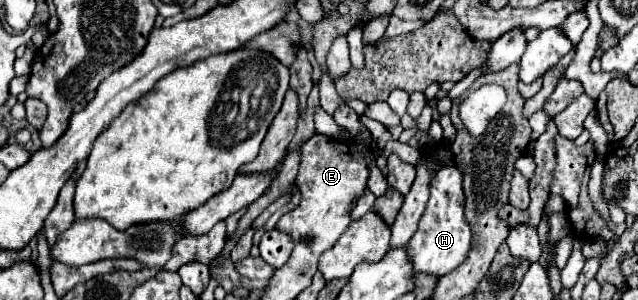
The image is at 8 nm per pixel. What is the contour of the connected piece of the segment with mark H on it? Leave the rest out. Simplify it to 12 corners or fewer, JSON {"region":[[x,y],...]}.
{"region":[[441,168],[407,244],[415,272],[449,274],[467,258],[461,172]]}

